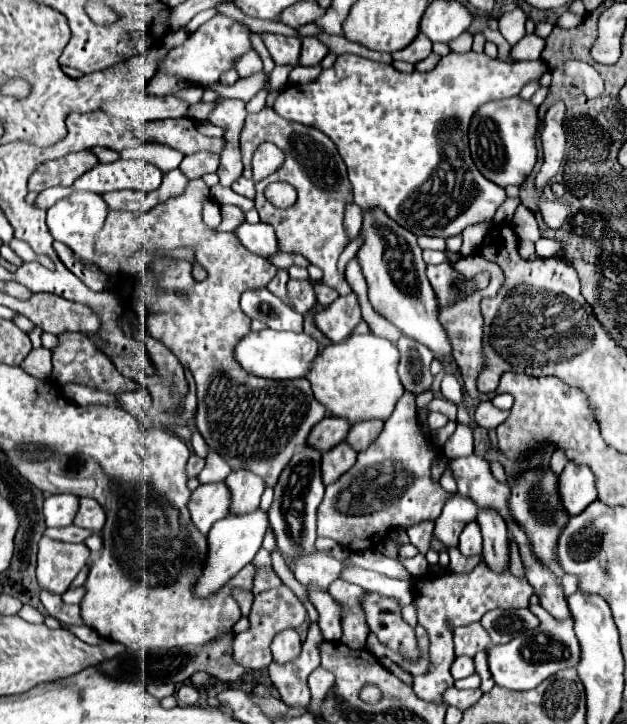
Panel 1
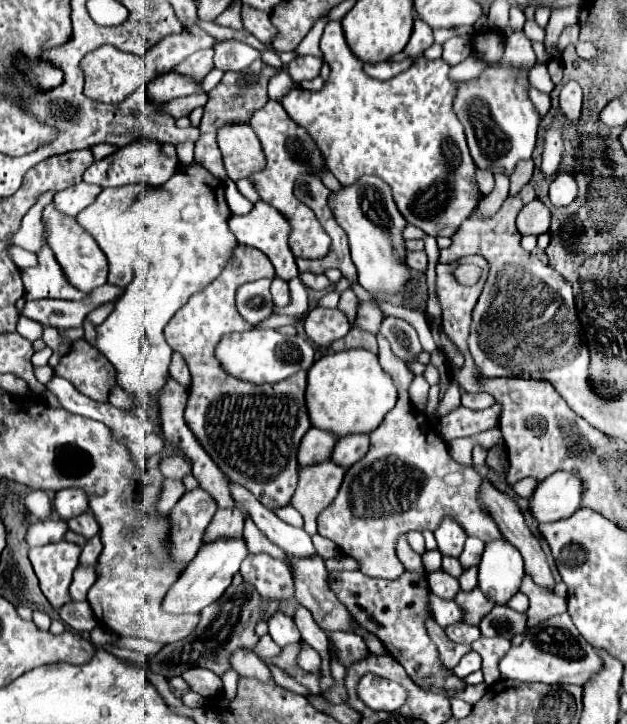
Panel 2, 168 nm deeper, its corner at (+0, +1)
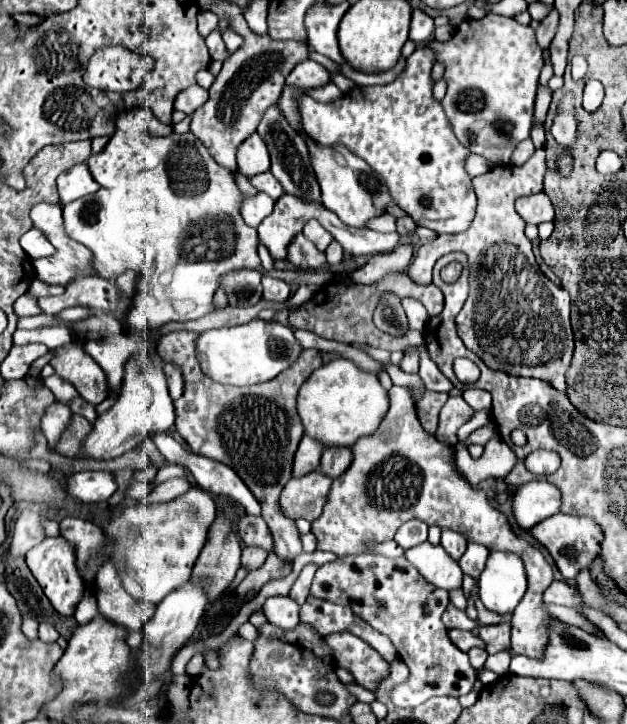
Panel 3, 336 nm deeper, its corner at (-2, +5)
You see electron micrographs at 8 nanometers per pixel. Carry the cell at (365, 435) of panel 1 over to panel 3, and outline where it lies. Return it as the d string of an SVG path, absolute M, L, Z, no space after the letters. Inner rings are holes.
M327 447L327 449L323 449L319 471L325 471L325 475L335 479L351 465L351 459L353 459L351 449L347 449L347 447Z

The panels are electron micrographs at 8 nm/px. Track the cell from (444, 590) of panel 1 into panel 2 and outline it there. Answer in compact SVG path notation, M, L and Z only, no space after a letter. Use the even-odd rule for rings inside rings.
M479 587L471 591L459 591L453 601L463 611L463 623L467 621L471 625L479 625L481 619L495 607L495 603L491 603L491 599L487 599L483 591L479 591Z

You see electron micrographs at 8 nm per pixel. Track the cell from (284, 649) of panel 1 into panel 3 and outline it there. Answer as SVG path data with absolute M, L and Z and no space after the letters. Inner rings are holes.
M269 597L263 605L263 613L269 623L283 629L293 629L299 623L299 605L291 597Z

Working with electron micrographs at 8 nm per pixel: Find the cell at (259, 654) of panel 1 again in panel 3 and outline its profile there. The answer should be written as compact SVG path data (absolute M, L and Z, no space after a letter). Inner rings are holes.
M241 513L237 519L237 535L245 545L259 545L267 551L273 551L273 539L269 535L269 527L257 515Z

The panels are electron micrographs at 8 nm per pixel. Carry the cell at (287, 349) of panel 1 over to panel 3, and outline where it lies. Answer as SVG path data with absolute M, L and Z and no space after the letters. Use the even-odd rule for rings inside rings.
M253 319L245 325L203 331L197 337L197 361L201 365L201 371L221 385L245 387L269 381L291 367L299 353L301 345L295 339L293 329L277 321Z

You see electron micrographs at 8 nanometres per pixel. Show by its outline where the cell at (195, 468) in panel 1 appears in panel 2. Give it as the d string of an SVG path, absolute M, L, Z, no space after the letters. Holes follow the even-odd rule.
M175 455L161 463L161 473L169 479L183 479L185 475L191 475L193 471L191 471L191 463L185 455Z

